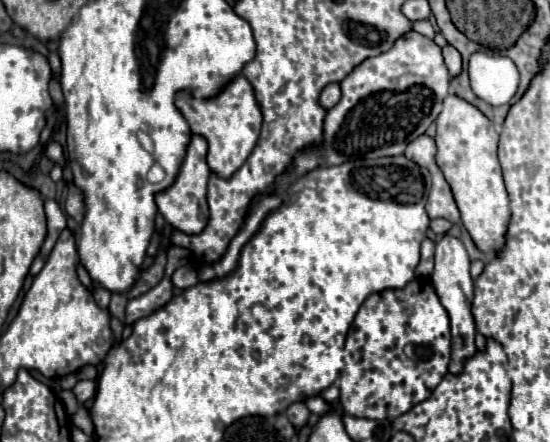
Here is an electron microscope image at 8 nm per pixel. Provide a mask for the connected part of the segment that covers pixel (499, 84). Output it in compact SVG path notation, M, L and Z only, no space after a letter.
M481 49L468 62L470 86L476 96L491 106L507 104L519 86L519 72L513 61L498 50Z

